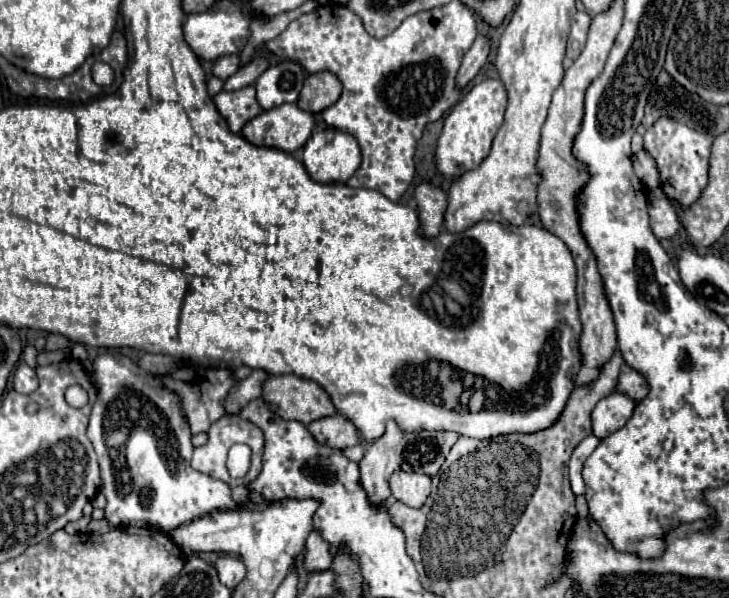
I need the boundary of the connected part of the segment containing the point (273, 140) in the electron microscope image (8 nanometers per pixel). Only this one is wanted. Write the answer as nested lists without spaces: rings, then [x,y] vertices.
[[[282,104],[252,118],[242,128],[242,136],[254,146],[296,152],[308,142],[312,128],[314,116],[310,112],[300,110],[296,104]]]

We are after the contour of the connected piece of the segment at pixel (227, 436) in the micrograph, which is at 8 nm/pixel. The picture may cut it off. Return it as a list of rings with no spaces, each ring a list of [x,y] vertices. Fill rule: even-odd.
[[[224,416],[220,420],[216,420],[210,430],[208,430],[208,442],[200,448],[194,448],[194,456],[192,456],[192,468],[204,472],[204,474],[210,474],[210,476],[216,476],[224,482],[228,482],[230,486],[238,486],[238,484],[250,484],[262,470],[262,452],[264,452],[264,434],[258,426],[252,426],[252,422],[248,420],[242,420],[240,416]],[[236,442],[244,442],[252,448],[252,466],[250,466],[250,472],[246,478],[240,478],[240,480],[234,480],[230,474],[228,474],[228,468],[226,468],[226,456],[228,456],[228,450],[232,444]]]

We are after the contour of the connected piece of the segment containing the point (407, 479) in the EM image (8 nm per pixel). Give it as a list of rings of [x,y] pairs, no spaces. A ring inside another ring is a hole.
[[[394,472],[390,476],[392,496],[406,506],[420,508],[430,494],[430,476],[416,472]]]

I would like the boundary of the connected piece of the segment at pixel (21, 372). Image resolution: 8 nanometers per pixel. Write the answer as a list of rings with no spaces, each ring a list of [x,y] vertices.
[[[20,362],[18,368],[14,370],[14,390],[20,394],[30,394],[36,388],[38,388],[38,376],[36,376],[34,368]]]

